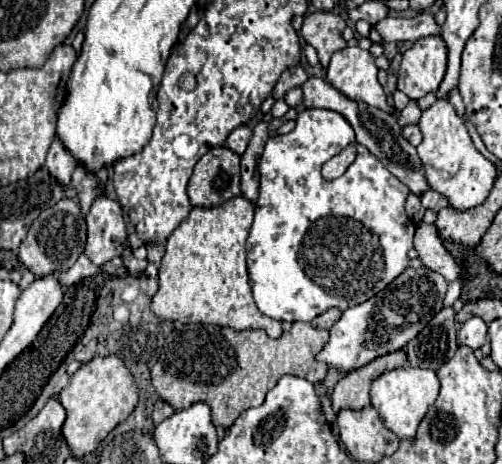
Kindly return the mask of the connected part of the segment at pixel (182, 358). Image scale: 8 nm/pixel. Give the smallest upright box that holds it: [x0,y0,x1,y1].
[152,323,328,427]

